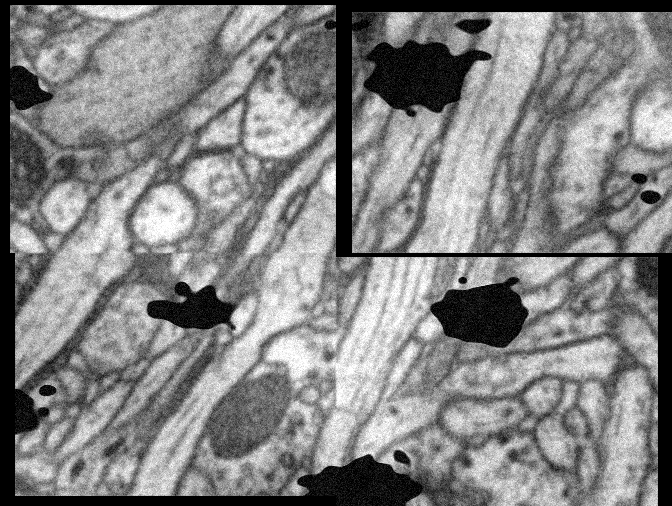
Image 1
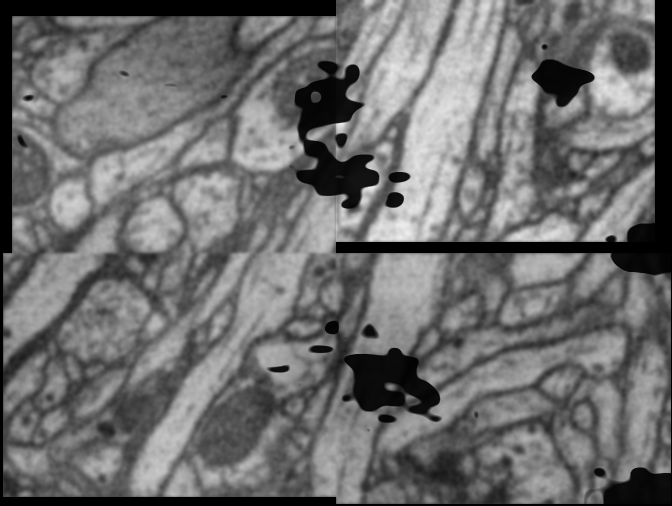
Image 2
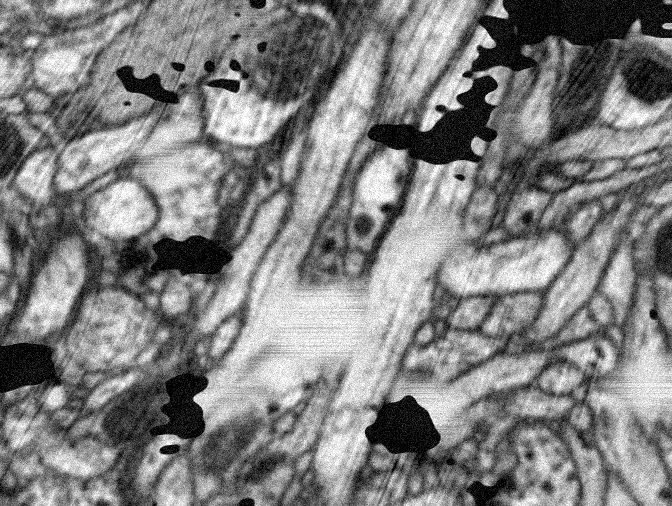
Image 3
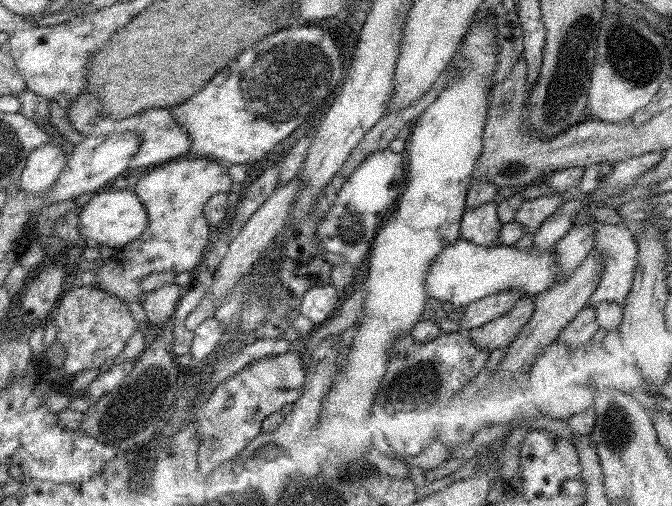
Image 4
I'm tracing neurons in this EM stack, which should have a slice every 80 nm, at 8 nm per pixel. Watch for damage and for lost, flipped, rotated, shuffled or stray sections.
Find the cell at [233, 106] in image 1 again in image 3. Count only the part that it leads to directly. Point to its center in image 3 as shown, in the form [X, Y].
[181, 123]

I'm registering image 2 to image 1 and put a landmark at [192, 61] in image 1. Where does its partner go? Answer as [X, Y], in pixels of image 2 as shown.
[190, 74]

